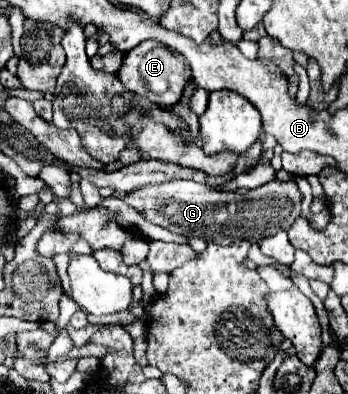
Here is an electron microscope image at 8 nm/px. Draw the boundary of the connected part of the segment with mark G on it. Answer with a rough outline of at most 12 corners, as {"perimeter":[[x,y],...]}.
{"perimeter":[[292,179],[246,195],[196,181],[124,201],[172,233],[258,241],[302,215]]}

